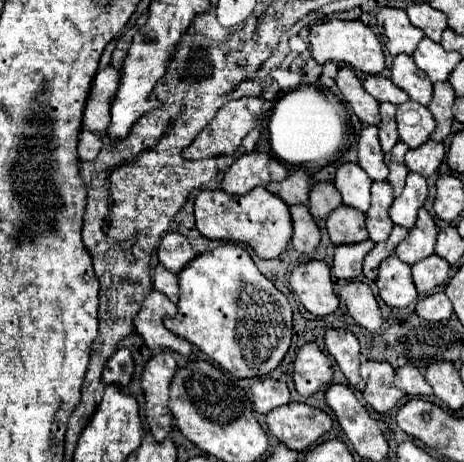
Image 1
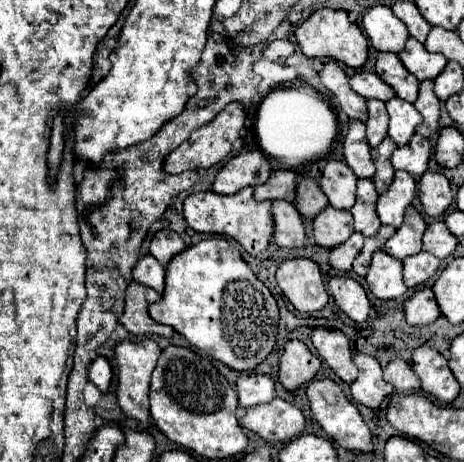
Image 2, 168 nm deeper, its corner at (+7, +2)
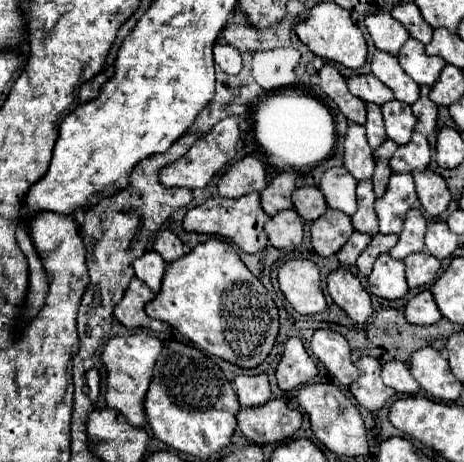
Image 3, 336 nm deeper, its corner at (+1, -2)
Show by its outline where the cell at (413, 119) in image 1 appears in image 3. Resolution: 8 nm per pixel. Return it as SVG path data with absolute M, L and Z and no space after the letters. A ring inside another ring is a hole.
M390 100L382 106L382 116L384 116L388 138L394 140L396 144L406 144L416 126L416 118L410 106L398 100Z

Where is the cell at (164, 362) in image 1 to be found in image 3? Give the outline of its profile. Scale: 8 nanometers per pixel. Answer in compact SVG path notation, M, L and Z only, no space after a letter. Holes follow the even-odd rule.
M130 334L130 336L114 336L110 338L100 354L100 360L106 368L106 402L110 408L116 408L132 426L144 426L146 416L142 412L142 396L148 390L150 374L154 368L154 360L158 358L162 342L152 334Z

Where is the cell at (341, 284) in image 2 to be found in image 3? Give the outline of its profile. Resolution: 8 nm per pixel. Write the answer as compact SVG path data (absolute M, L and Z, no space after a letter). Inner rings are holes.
M338 268L334 272L328 274L326 278L328 284L328 294L332 296L332 300L354 320L354 322L366 322L372 314L372 302L370 302L370 294L364 290L364 286L360 284L360 280L344 270Z

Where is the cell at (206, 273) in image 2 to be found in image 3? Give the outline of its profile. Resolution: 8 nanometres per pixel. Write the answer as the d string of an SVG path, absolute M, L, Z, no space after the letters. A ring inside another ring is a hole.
M212 238L204 244L198 244L192 252L186 256L170 262L166 266L162 288L152 298L152 302L146 304L146 314L156 320L164 320L170 326L174 326L186 340L194 342L196 348L210 356L220 356L226 362L232 362L240 368L256 368L264 362L264 358L270 354L276 334L278 334L278 308L268 294L268 290L262 286L262 282L244 266L240 260L236 248L226 242Z

